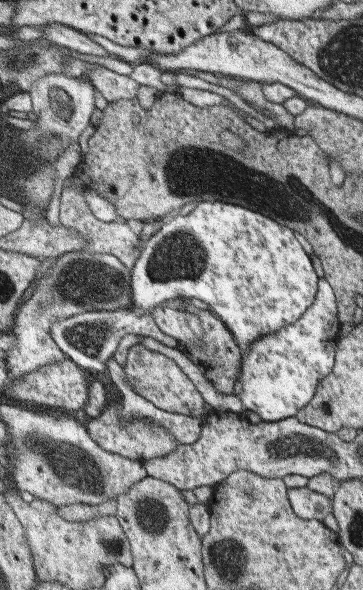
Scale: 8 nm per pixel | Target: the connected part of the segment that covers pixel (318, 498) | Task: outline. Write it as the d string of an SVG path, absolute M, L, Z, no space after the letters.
M308 487L291 488L291 506L300 518L321 521L334 512L334 501Z

